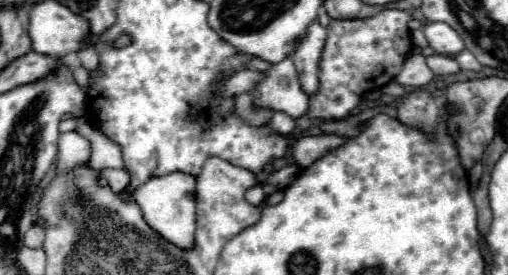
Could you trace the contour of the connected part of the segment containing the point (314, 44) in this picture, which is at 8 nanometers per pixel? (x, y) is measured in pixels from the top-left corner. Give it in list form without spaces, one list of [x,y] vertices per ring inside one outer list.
[[[313,21],[307,27],[305,35],[297,41],[295,51],[289,55],[299,71],[299,81],[307,95],[317,93],[319,87],[317,71],[319,71],[319,57],[325,45],[325,37],[327,37],[327,29],[319,21]]]

